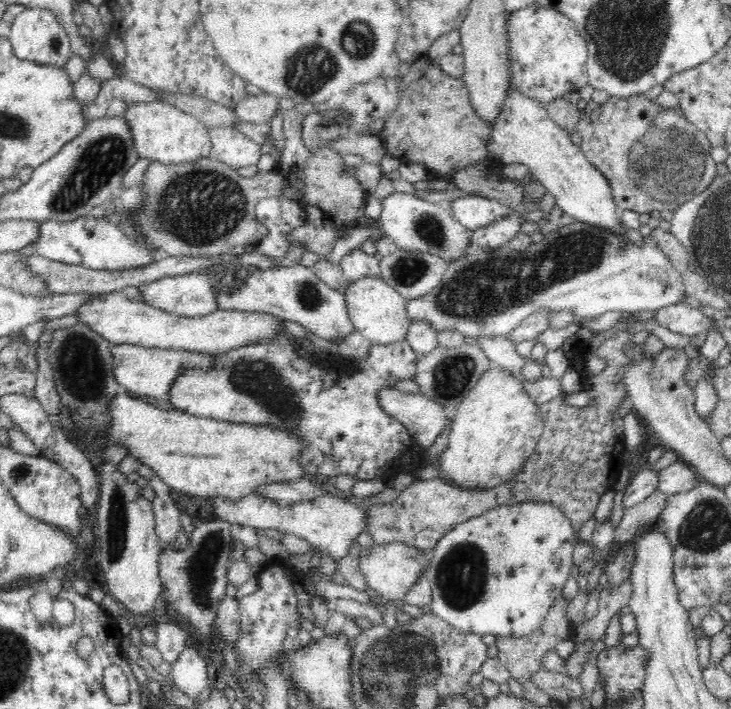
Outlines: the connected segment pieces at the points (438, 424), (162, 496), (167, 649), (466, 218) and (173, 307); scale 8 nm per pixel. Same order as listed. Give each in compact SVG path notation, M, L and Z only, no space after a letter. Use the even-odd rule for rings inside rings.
M395 388L378 392L382 409L397 419L406 429L421 452L427 450L436 438L451 426L444 406L421 393L405 393Z
M151 479L150 482L155 487L155 496L151 502L155 518L155 533L161 548L166 548L168 544L173 544L182 529L181 511L170 497L168 486L156 479Z
M157 619L154 632L158 637L155 647L161 653L162 659L170 664L176 662L190 641L187 634L176 623L162 619Z
M479 196L456 198L448 205L452 217L470 232L492 224L492 222L510 217L513 208Z
M202 273L162 278L138 290L146 304L178 316L206 316L219 309L214 288Z

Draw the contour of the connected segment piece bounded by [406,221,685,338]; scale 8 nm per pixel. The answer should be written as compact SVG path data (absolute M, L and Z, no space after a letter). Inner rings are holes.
M574 221L570 225L560 225L554 232L546 234L542 240L532 243L528 250L519 252L508 245L494 250L482 250L479 247L468 248L466 255L449 263L442 281L417 299L409 299L406 304L410 322L416 319L428 321L436 332L452 329L462 337L494 336L494 322L490 318L500 316L500 322L518 326L518 310L526 315L548 310L572 310L578 321L586 318L598 318L604 312L650 312L684 300L685 287L682 272L677 271L671 260L660 250L650 236L644 238L644 244L638 246L626 237L616 236L609 230Z

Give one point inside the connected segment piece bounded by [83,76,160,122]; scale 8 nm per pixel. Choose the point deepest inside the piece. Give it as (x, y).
(115, 93)

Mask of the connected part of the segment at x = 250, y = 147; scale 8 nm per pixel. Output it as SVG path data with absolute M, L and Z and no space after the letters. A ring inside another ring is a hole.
M233 128L211 131L212 157L232 169L256 165L261 158L260 148L244 134Z

